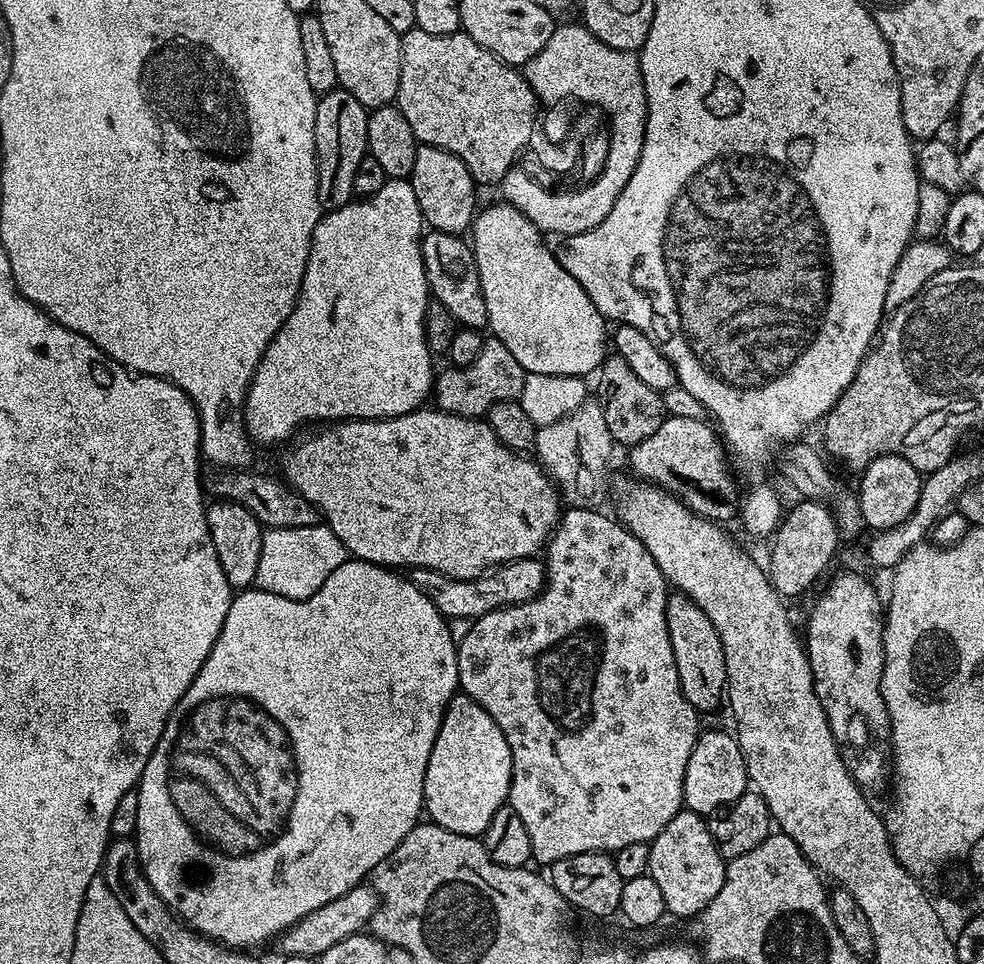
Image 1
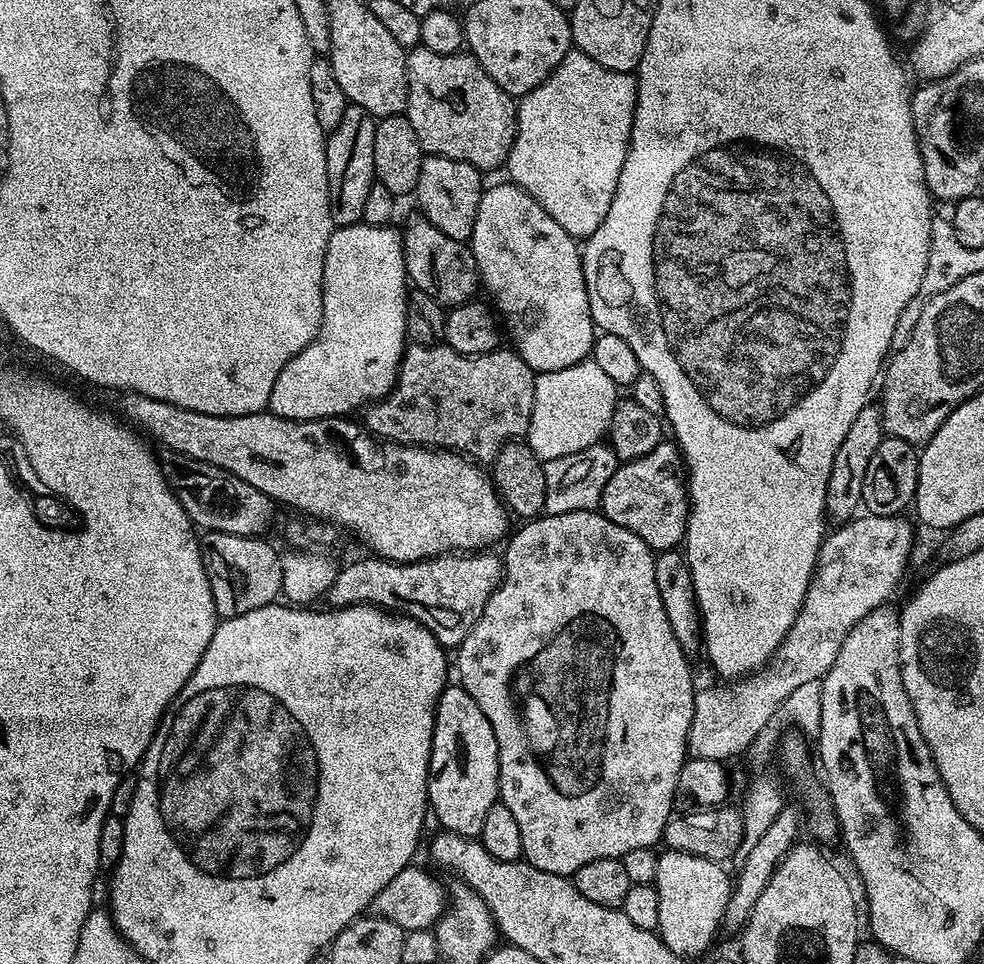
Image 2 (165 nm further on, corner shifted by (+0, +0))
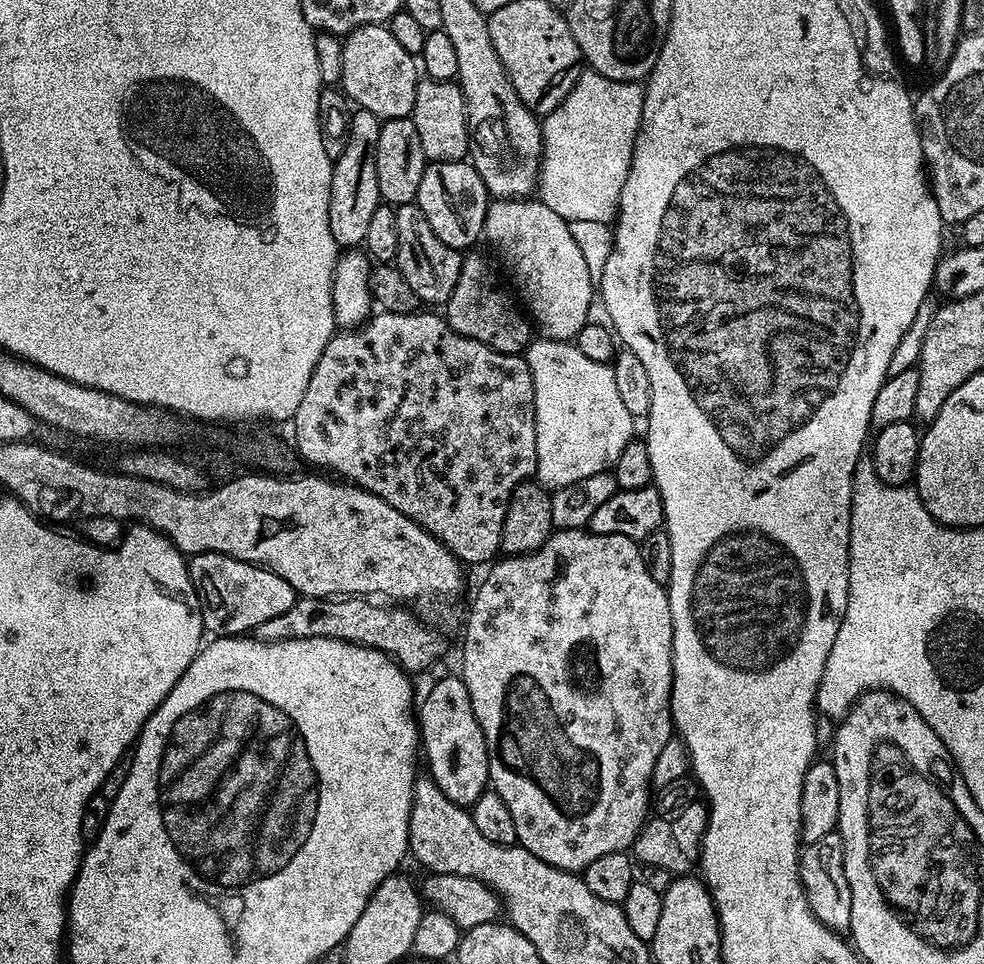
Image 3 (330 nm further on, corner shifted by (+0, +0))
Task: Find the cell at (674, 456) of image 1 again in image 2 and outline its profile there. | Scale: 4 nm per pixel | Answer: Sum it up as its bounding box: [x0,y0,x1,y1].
[599,442,688,554]

